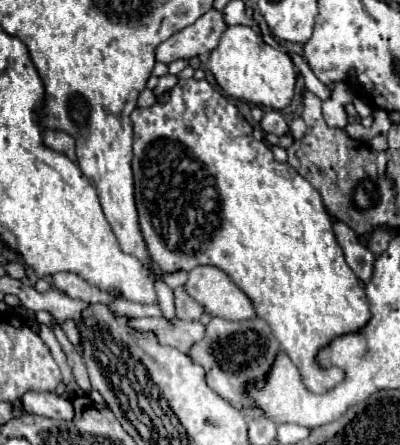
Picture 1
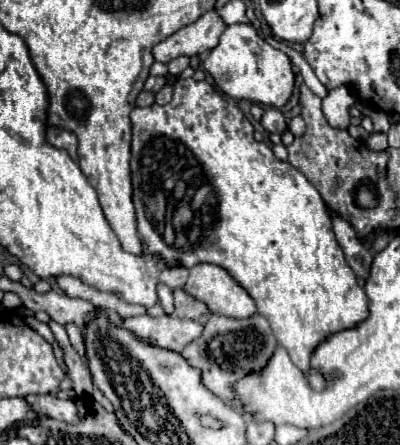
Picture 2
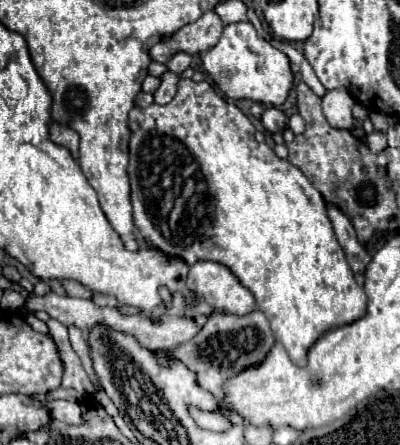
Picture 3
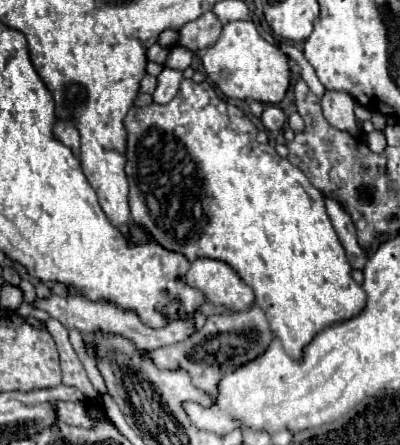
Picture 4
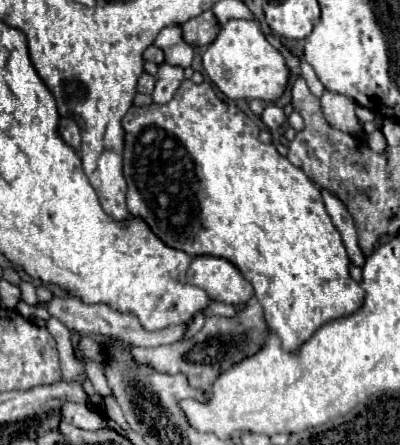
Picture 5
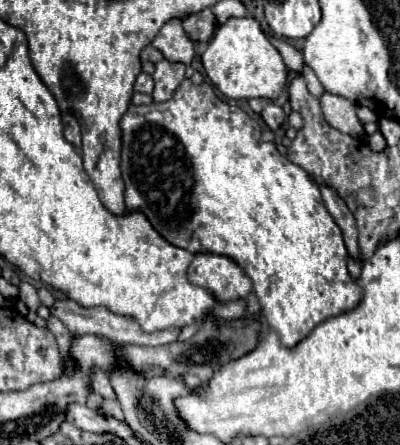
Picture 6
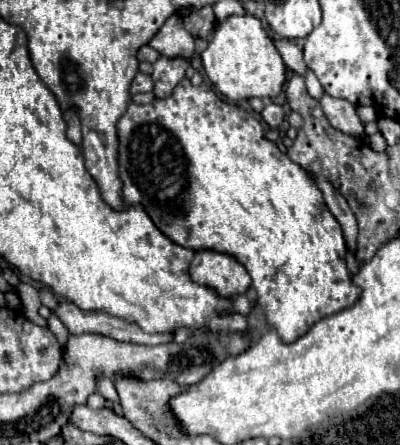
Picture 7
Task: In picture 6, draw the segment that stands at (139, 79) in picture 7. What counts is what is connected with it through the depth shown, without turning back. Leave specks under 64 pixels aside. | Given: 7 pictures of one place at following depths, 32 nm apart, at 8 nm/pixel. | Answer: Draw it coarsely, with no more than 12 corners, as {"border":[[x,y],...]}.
{"border":[[142,72],[136,78],[134,90],[152,94],[154,80]]}

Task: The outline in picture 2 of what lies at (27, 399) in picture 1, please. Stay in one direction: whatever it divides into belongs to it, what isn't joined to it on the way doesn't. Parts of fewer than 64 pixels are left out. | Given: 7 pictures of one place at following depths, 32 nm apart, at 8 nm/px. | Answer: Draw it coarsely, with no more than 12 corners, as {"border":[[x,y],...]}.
{"border":[[28,394],[24,400],[40,416],[74,424],[72,400],[52,394]]}

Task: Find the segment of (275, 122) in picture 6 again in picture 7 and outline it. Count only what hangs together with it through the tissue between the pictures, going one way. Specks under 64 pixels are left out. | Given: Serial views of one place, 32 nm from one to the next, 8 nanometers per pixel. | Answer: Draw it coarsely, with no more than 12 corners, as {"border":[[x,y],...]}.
{"border":[[270,102],[262,118],[270,128],[278,128],[284,120],[282,106]]}

